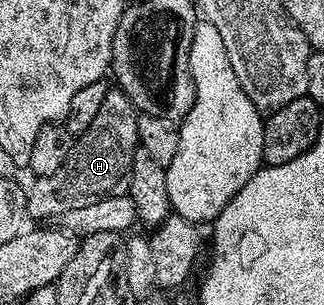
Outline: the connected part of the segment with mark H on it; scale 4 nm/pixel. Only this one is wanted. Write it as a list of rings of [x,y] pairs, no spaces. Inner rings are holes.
[[[110,88],[107,100],[99,108],[91,128],[83,132],[73,144],[71,156],[51,176],[34,177],[33,187],[25,196],[25,212],[30,219],[45,218],[48,214],[64,216],[75,208],[107,200],[107,196],[128,194],[133,179],[133,161],[139,152],[137,141],[138,109],[119,88]]]

